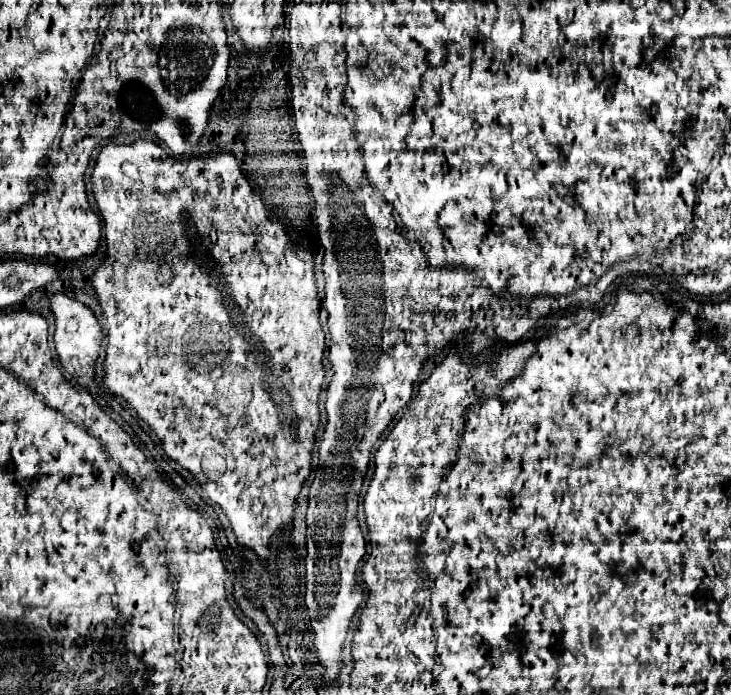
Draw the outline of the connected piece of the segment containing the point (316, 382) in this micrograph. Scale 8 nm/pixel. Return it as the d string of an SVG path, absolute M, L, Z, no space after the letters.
M137 139L125 145L111 141L101 149L95 161L91 185L97 207L105 219L107 239L107 257L95 269L91 283L109 333L103 361L103 383L113 389L115 395L123 397L139 413L139 417L151 425L151 429L163 441L165 453L201 483L213 503L223 507L237 543L253 551L257 555L257 561L265 565L273 557L273 551L269 549L271 535L289 525L295 511L295 499L299 497L305 479L311 475L311 449L315 445L315 435L321 419L319 393L325 381L325 333L319 323L321 301L317 297L311 247L305 245L299 237L293 237L285 231L283 221L275 217L275 211L271 207L265 207L261 197L251 187L249 179L239 167L237 157L221 147L213 153L197 157L173 157L159 149L159 143L155 141Z

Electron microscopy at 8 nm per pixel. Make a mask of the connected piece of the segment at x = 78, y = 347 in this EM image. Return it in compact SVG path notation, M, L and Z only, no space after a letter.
M63 293L49 295L49 309L55 317L55 349L61 359L61 365L77 381L81 381L81 377L89 377L93 373L93 361L99 357L101 345L101 327L95 315L83 303L69 299Z

